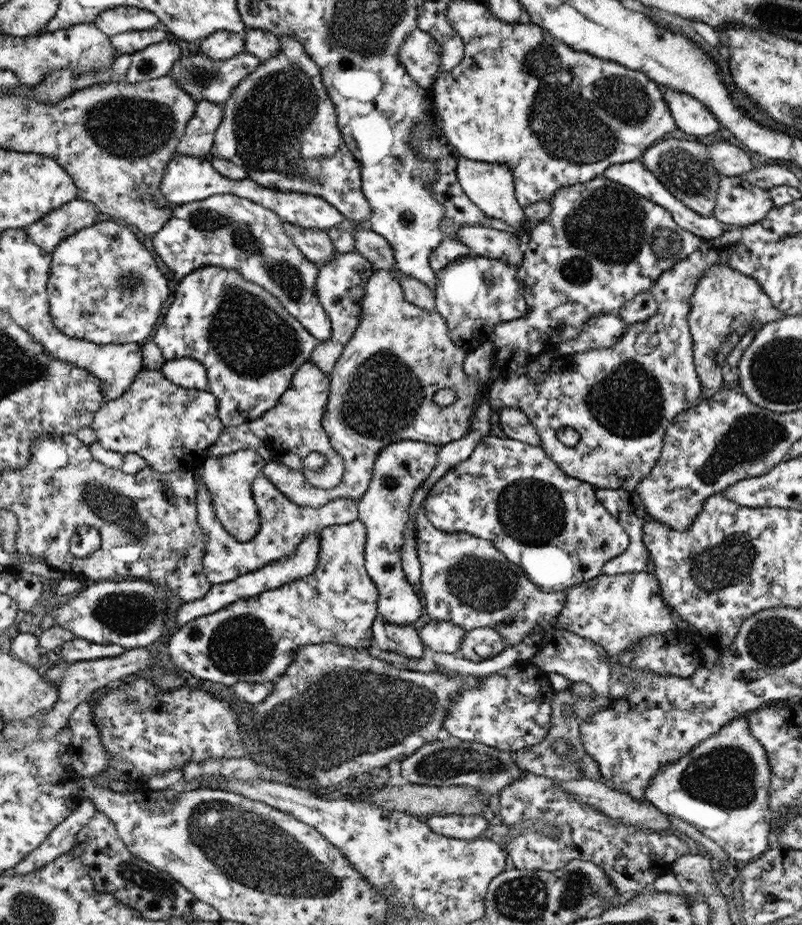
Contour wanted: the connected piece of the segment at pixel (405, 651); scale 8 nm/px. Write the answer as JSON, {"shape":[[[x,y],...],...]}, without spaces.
{"shape":[[[376,618],[373,623],[373,639],[374,646],[380,650],[402,652],[402,656],[406,656],[408,660],[422,658],[424,646],[414,623],[398,626]]]}

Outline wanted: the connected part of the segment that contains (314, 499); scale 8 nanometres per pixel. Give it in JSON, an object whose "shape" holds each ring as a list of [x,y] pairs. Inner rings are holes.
{"shape":[[[380,269],[373,272],[365,286],[364,300],[361,302],[360,325],[352,340],[345,346],[340,360],[333,373],[329,375],[331,390],[329,404],[326,406],[323,427],[329,439],[345,459],[345,474],[338,486],[332,489],[322,489],[312,486],[305,475],[298,470],[290,470],[290,466],[268,460],[261,470],[264,477],[276,485],[282,495],[300,508],[319,508],[336,501],[338,498],[348,498],[356,502],[363,498],[373,478],[374,461],[382,452],[382,447],[399,442],[414,440],[428,442],[440,447],[462,440],[471,430],[472,414],[483,396],[483,384],[471,380],[465,372],[464,362],[468,350],[454,343],[448,334],[446,319],[436,309],[423,309],[408,302],[404,298],[401,282],[394,273]],[[441,389],[451,389],[455,402],[449,406],[440,406],[433,400],[435,393]]]}

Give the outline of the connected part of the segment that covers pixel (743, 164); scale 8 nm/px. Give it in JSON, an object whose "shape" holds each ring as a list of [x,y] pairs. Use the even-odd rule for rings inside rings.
{"shape":[[[722,140],[708,145],[708,160],[721,176],[740,177],[755,166],[744,150]]]}

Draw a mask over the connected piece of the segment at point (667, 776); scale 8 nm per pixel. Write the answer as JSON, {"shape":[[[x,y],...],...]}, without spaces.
{"shape":[[[742,715],[726,723],[712,737],[698,743],[680,759],[660,767],[650,779],[644,796],[665,815],[677,816],[695,826],[720,845],[730,858],[749,863],[768,848],[772,818],[772,810],[768,806],[770,777],[772,772],[767,752],[758,738],[752,736],[747,717]]]}

